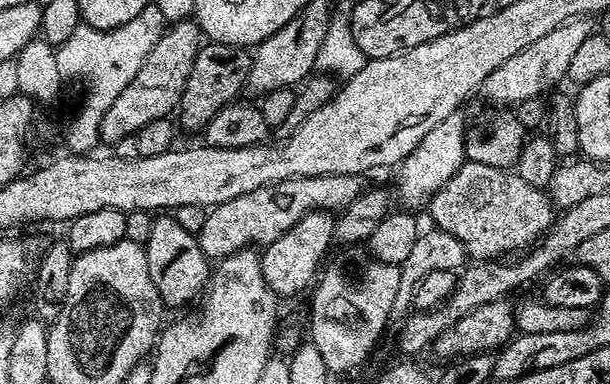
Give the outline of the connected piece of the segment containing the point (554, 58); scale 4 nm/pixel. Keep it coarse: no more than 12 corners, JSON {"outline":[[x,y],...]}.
{"outline":[[589,18],[511,54],[481,84],[489,100],[533,100],[568,77]]}

